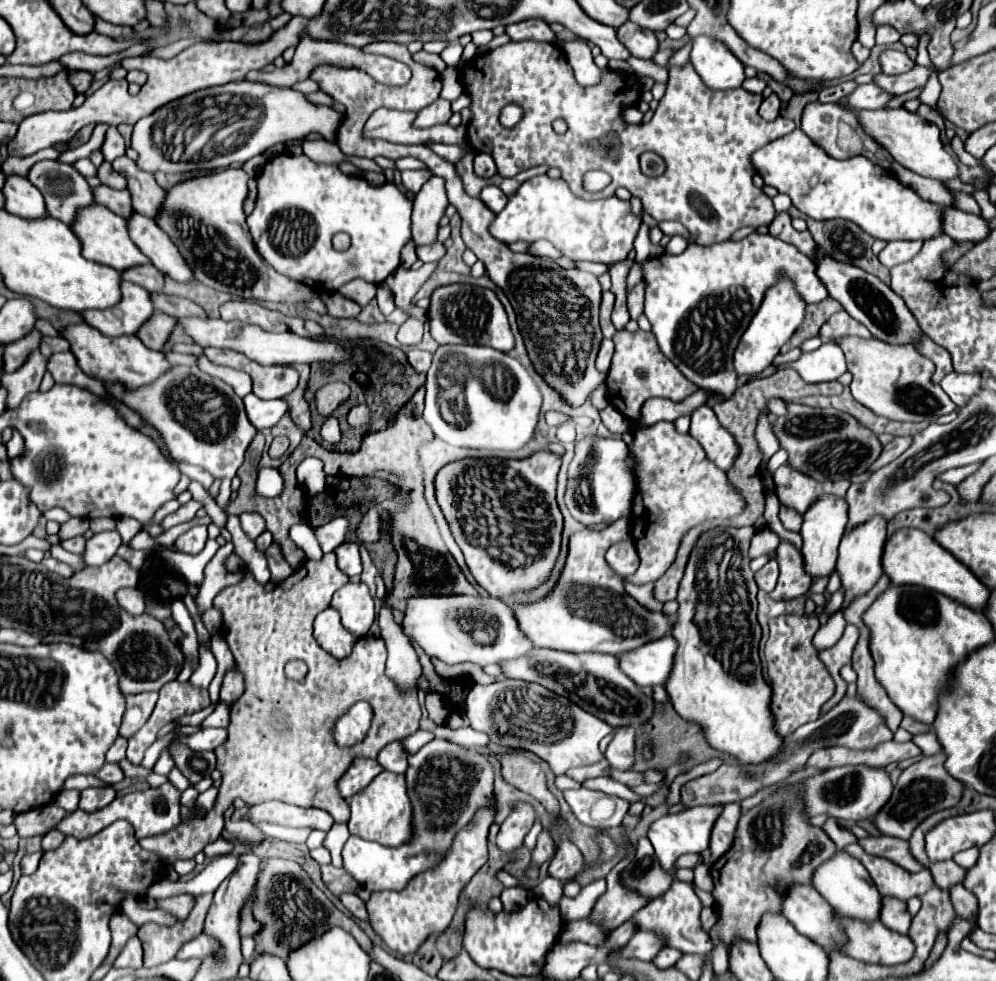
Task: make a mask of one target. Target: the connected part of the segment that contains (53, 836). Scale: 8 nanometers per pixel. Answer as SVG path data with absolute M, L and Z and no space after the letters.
M57 829L49 831L45 837L43 837L43 851L51 851L51 849L57 849L57 845L65 839L65 835Z

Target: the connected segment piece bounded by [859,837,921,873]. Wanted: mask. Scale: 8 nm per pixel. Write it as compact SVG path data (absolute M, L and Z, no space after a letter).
M865 837L865 839L859 839L859 845L869 855L889 859L891 863L903 867L909 873L921 871L921 865L909 853L909 843L903 841L903 839L895 839L895 837Z

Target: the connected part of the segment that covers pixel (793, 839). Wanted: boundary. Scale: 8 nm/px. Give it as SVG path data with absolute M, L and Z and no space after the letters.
M781 787L757 807L741 815L733 847L713 863L713 899L717 923L709 935L713 945L723 943L727 951L737 939L757 943L761 915L783 913L783 901L793 885L811 885L813 871L837 853L835 843L819 827L809 827L801 815L801 801L793 789Z

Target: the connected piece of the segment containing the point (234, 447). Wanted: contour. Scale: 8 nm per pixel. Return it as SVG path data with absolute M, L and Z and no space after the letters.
M173 367L155 383L141 387L139 391L125 391L121 385L105 385L105 389L145 417L145 421L161 433L175 461L203 467L221 481L221 507L229 501L231 479L241 467L243 455L257 435L257 429L249 423L241 397L237 397L227 383L197 367Z

